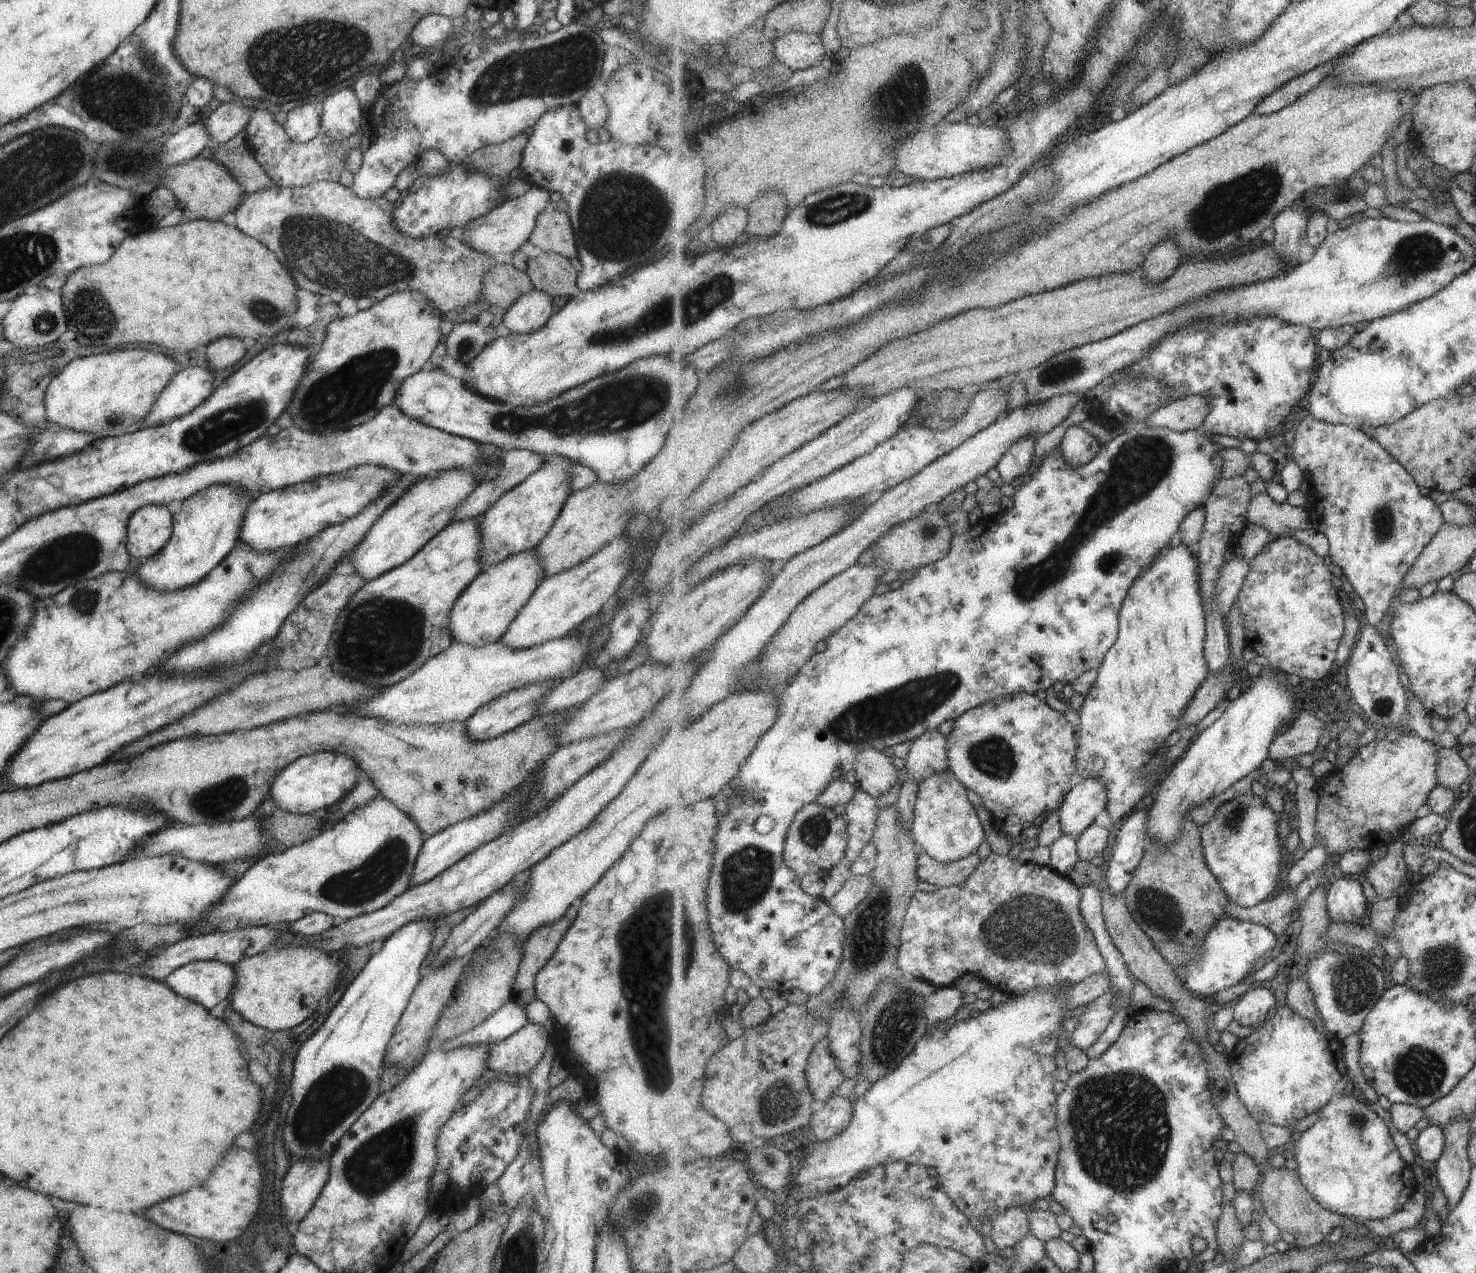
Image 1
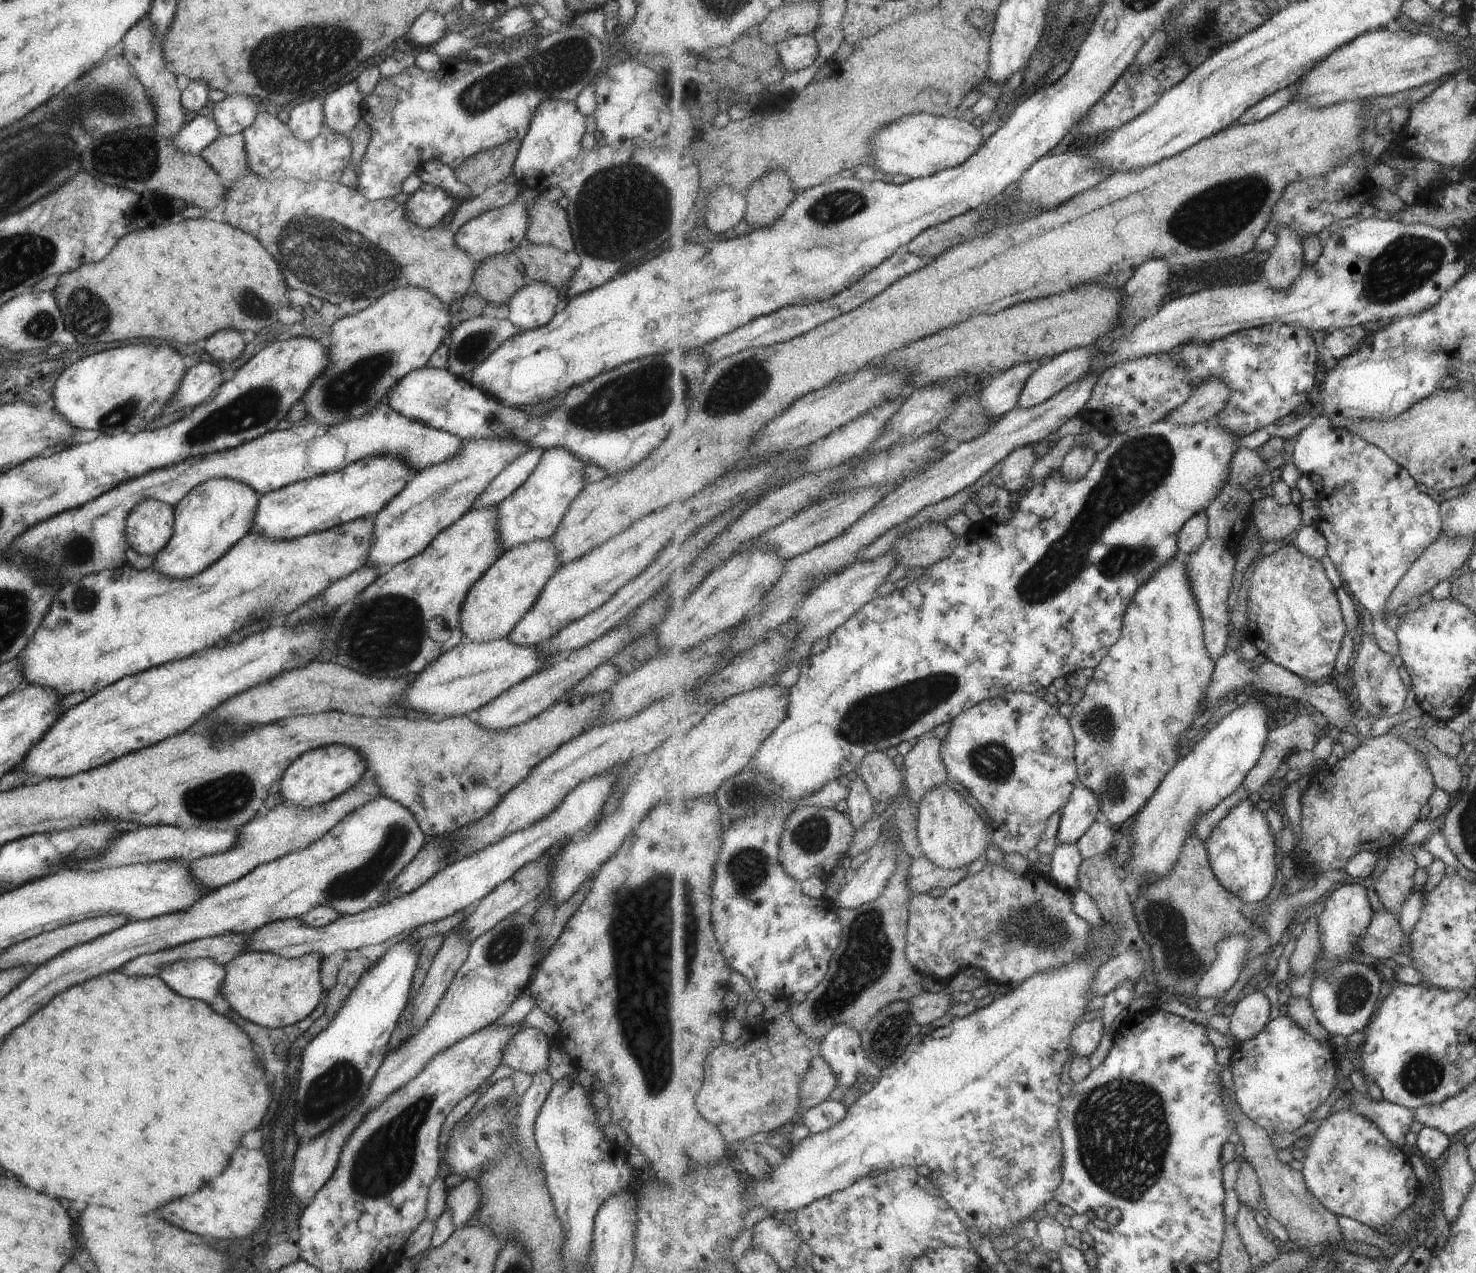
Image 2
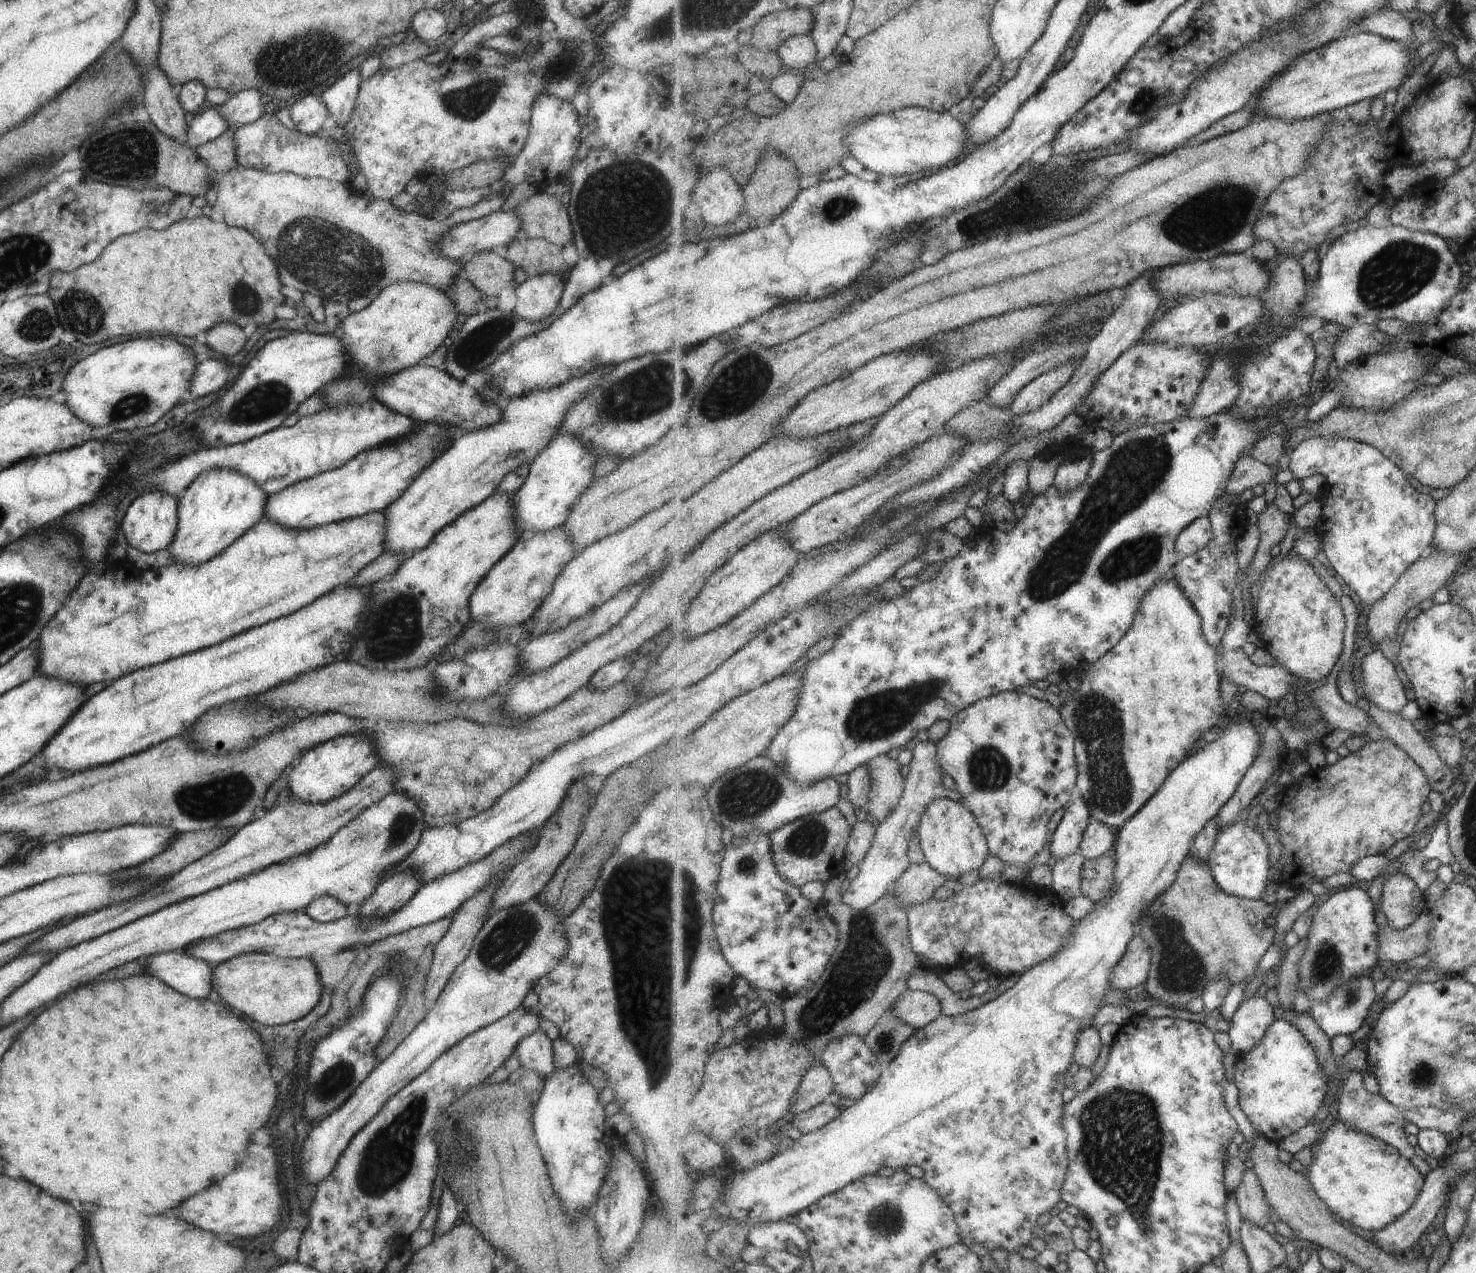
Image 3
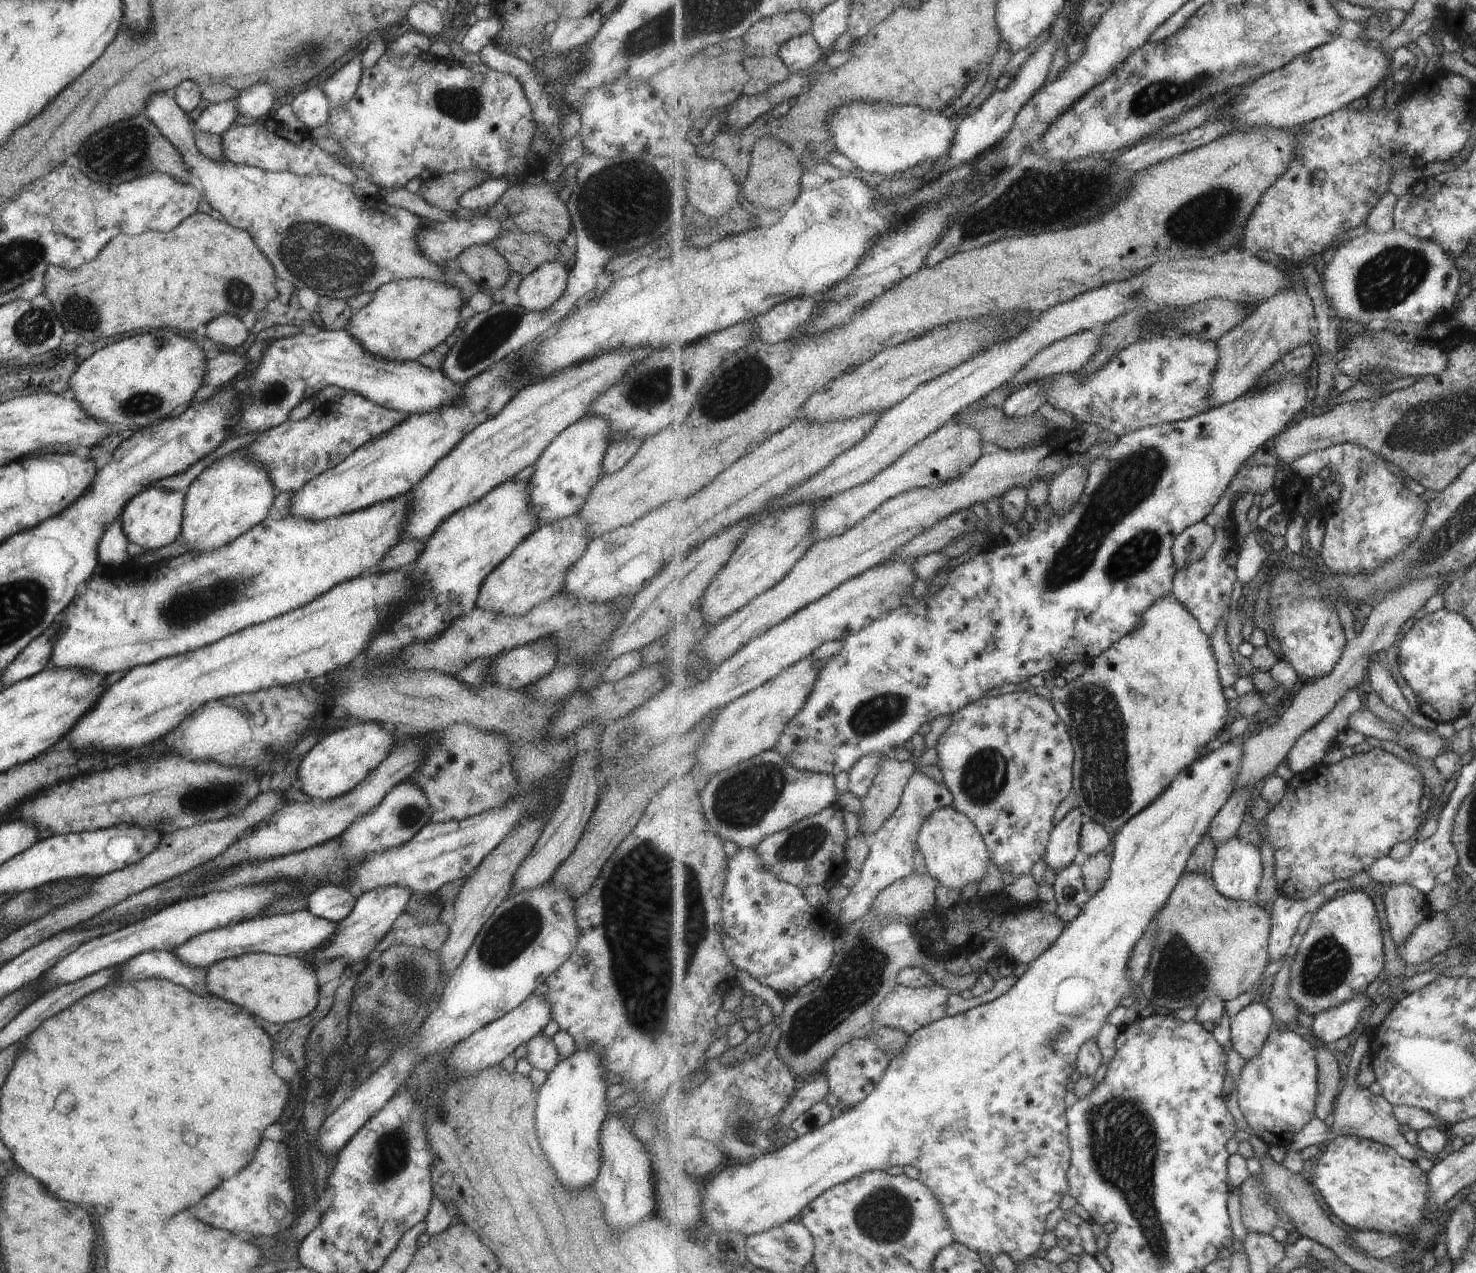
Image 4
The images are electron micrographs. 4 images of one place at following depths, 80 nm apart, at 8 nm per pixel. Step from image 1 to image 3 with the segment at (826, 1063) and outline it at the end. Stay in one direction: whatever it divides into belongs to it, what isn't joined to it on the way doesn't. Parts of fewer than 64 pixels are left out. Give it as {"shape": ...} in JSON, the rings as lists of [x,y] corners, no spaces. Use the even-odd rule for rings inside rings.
{"shape":[[[818,1061],[805,1075],[795,1097],[791,1113],[795,1115],[809,1111],[819,1104],[826,1103],[834,1092],[834,1079],[827,1066]]]}

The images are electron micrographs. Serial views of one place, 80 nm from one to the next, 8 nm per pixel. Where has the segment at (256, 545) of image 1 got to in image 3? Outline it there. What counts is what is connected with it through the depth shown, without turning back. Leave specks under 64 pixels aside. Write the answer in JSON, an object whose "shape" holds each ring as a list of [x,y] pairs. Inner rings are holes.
{"shape":[[[418,424],[415,432],[395,444],[383,444],[363,450],[335,470],[301,479],[269,495],[262,519],[275,522],[275,526],[285,526],[287,530],[309,530],[323,524],[385,511],[411,484],[411,480],[439,455],[439,450],[447,449],[450,446],[449,440],[453,441],[457,435],[455,429],[443,424]]]}

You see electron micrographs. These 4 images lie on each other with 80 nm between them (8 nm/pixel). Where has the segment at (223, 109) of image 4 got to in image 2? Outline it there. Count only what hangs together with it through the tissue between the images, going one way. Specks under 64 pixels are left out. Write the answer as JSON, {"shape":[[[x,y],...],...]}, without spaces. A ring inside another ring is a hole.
{"shape":[[[201,114],[184,124],[181,130],[171,138],[174,149],[193,155],[211,144],[219,135],[220,132],[214,118]]]}

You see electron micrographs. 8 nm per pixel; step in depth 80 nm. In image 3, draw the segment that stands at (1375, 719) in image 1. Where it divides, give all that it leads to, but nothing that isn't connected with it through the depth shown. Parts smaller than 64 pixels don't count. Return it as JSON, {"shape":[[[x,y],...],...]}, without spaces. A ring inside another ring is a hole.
{"shape":[[[1379,647],[1372,648],[1362,659],[1363,690],[1368,702],[1385,712],[1399,714],[1407,706],[1407,680]]]}

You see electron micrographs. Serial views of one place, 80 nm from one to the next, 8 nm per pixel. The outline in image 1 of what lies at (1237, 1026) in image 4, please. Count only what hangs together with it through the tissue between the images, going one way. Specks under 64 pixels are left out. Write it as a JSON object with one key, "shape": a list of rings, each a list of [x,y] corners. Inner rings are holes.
{"shape":[[[1251,989],[1245,993],[1245,996],[1234,1006],[1234,1020],[1241,1026],[1256,1026],[1264,1020],[1268,1021],[1273,1014],[1273,1010],[1278,1007],[1275,995],[1269,989]]]}

